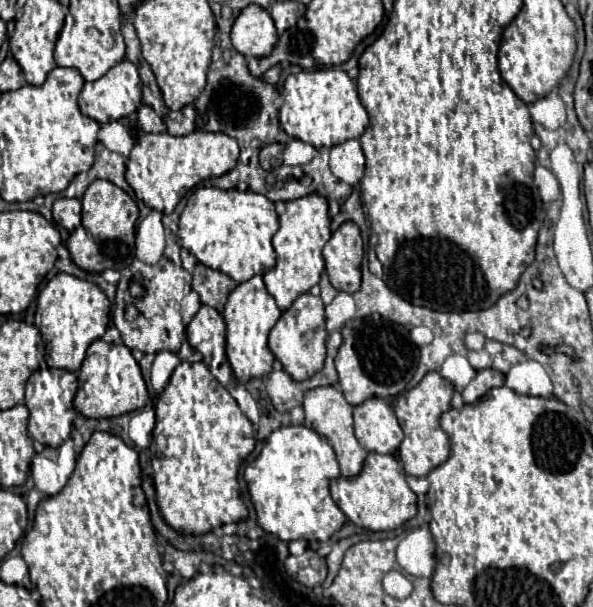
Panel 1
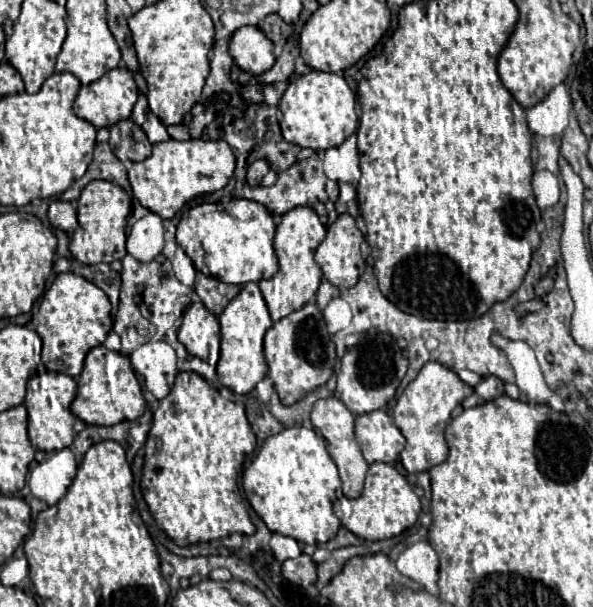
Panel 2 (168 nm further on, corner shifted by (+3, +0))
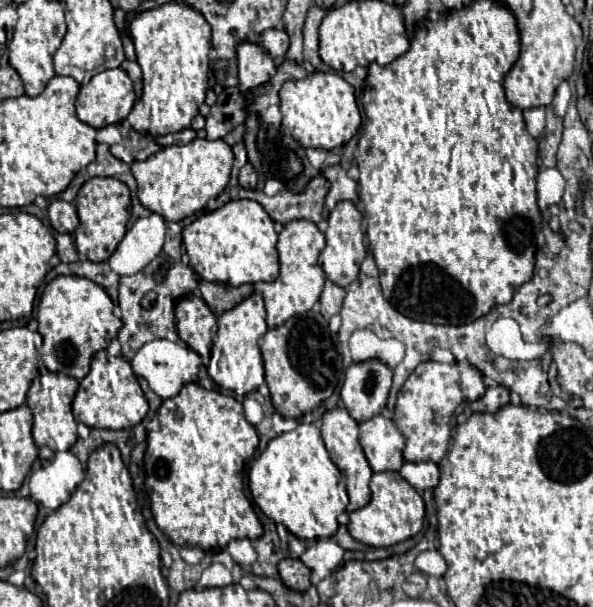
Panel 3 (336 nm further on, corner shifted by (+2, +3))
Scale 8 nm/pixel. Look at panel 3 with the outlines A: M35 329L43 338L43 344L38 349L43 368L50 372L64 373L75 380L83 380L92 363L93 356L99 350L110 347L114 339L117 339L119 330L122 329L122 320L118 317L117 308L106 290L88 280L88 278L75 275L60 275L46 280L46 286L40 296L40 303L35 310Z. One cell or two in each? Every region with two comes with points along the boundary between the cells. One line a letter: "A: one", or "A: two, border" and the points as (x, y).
A: one

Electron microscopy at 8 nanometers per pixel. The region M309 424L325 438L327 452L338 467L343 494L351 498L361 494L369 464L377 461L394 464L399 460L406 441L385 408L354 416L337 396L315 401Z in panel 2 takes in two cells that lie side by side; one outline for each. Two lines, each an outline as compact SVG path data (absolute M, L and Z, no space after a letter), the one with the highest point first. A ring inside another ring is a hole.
M337 396L315 401L309 417L310 426L325 438L327 452L338 467L344 496L351 498L359 497L361 494L369 469L369 464L365 461L354 435L354 419L353 413L345 407Z
M385 408L356 415L354 435L368 464L377 461L394 464L406 441Z

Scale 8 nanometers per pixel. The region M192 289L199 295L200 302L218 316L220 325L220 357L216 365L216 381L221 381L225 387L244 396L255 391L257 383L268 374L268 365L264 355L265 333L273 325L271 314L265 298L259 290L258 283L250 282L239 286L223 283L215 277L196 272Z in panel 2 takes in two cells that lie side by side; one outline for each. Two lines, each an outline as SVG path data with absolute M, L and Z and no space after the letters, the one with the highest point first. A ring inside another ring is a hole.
M196 272L196 278L192 289L199 295L200 302L214 313L215 316L221 315L225 306L231 302L241 291L242 286L223 283L215 277L208 277L204 273Z
M250 282L243 285L238 295L231 299L221 315L218 315L218 319L221 324L221 354L216 365L216 381L221 381L225 387L244 396L255 391L257 383L268 374L264 355L264 338L274 321L271 319L258 283Z

